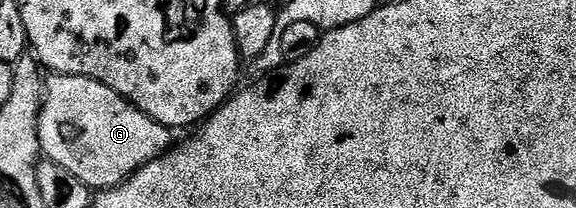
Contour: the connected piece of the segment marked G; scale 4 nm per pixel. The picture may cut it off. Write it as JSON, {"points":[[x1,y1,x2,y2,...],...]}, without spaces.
{"points":[[50,74,45,77,44,91,42,94,42,109,38,115,38,141,42,147,41,155,47,160,56,162,56,166,64,166,64,170,76,174,76,178,80,178,80,182,84,182,92,190,105,190,114,188,118,184,123,184,137,168,142,168,143,165,170,150,172,146,172,139,170,140,170,136,172,136,171,129,166,128,163,124,156,122,152,118,148,118,148,114,144,114,136,106,132,106,123,96,116,94,116,90,104,86,104,82,96,82,90,76,60,76,57,74]]}

